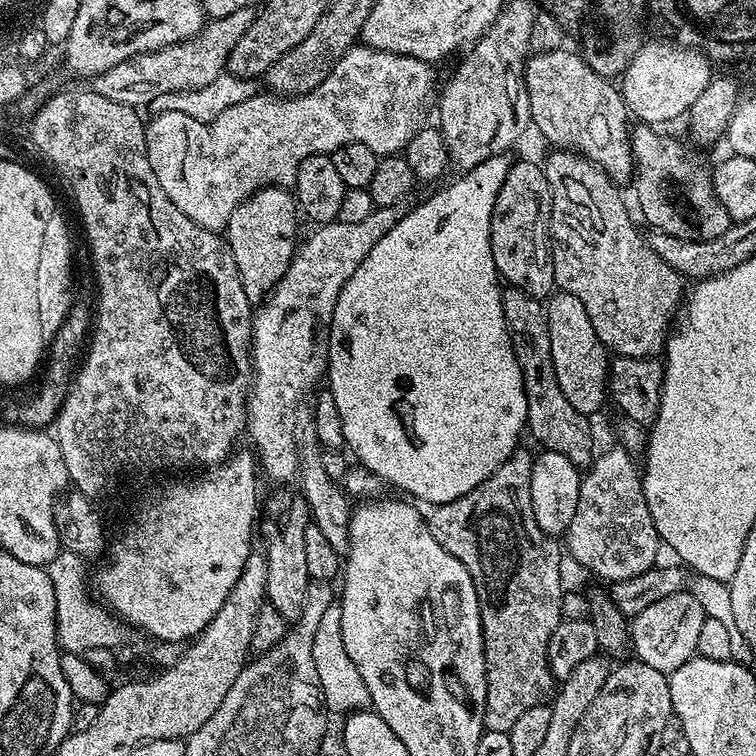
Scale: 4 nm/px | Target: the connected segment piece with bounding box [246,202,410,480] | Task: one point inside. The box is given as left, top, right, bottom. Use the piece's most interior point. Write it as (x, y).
(290, 329)

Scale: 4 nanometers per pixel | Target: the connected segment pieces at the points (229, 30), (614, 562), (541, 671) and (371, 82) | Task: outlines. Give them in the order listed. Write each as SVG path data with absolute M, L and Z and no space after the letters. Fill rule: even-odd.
M251 8L236 10L222 18L209 19L198 35L163 47L162 50L138 54L120 62L110 70L93 77L92 90L104 98L135 108L150 106L162 94L202 89L225 73L231 50L245 33L255 16Z
M614 446L614 448L608 448L604 453L597 455L593 459L590 467L583 473L580 481L580 489L578 490L578 502L574 506L574 514L570 518L570 526L566 533L566 541L568 540L568 548L566 544L566 552L573 556L578 563L584 568L589 568L594 575L600 580L606 580L605 582L613 582L618 580L634 578L636 575L643 574L644 571L650 571L654 567L655 555L658 554L658 550L662 545L658 530L654 526L654 518L650 518L650 506L646 506L646 494L644 493L644 483L642 481L642 472L638 467L636 468L636 461L632 453L621 446Z
M524 446L517 447L510 459L502 462L486 482L474 486L470 494L454 498L454 502L435 505L426 516L428 529L430 534L434 534L438 546L454 554L454 558L466 566L478 594L484 657L488 667L488 705L484 711L484 727L490 732L508 733L524 711L535 704L545 703L554 688L554 677L548 665L548 643L550 634L554 634L562 619L560 599L564 597L566 585L560 581L561 545L559 548L553 537L545 536L534 518L530 498L533 459L533 453L528 453Z
M367 46L349 48L341 57L335 58L332 65L334 65L332 73L330 73L330 68L327 75L323 77L325 80L321 84L320 82L313 83L308 91L292 94L287 98L280 94L269 94L270 96L257 94L246 102L238 102L238 106L230 106L230 110L222 110L222 114L218 114L218 118L210 121L190 118L190 114L178 114L177 111L155 113L151 117L153 120L149 119L144 129L146 154L150 158L150 166L154 166L154 178L158 178L158 186L162 186L162 190L166 190L166 198L170 198L170 202L174 202L174 206L178 206L178 210L182 210L182 214L186 214L186 218L190 218L198 226L202 226L211 232L223 233L230 222L230 214L234 214L234 210L238 210L240 203L246 198L250 198L252 192L269 186L291 189L296 183L298 166L302 162L302 158L310 158L310 154L331 154L348 144L361 144L370 150L374 150L374 154L378 158L397 155L408 145L410 138L414 138L414 134L425 123L424 107L427 106L428 95L432 92L433 65L427 60L419 60L413 56L403 56Z

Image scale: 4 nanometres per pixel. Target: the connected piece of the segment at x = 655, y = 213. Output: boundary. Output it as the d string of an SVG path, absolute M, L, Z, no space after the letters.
M643 122L637 123L630 132L636 204L645 222L649 229L674 234L674 238L718 238L718 234L723 234L734 221L726 214L726 206L718 202L718 194L714 194L713 165L708 164L698 149L664 132L667 131Z

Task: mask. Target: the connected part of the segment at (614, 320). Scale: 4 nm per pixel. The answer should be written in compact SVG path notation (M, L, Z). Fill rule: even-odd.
M567 150L549 151L549 156L542 160L542 167L546 174L546 182L550 182L550 194L552 195L552 261L554 262L554 278L556 288L561 292L574 294L578 302L582 302L582 307L586 310L586 315L590 318L590 326L594 326L594 334L603 342L605 348L621 356L651 356L663 353L665 343L670 335L670 329L674 324L674 317L681 311L682 301L686 296L685 277L676 272L654 250L649 246L645 233L640 233L636 229L636 224L632 221L632 216L628 213L628 208L624 205L624 200L620 197L621 189L615 180L610 179L594 162L590 162L585 156L580 156L576 152Z

